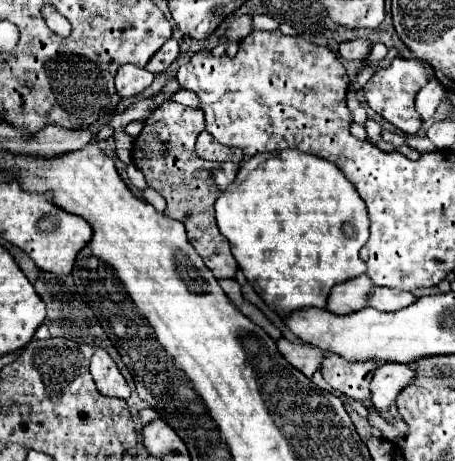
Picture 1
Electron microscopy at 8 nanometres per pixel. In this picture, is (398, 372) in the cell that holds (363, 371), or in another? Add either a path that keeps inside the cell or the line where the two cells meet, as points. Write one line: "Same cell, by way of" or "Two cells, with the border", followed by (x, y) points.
Two cells, with the border (371, 400), (370, 384), (373, 380), (375, 371), (377, 371), (377, 369), (380, 367), (380, 364)

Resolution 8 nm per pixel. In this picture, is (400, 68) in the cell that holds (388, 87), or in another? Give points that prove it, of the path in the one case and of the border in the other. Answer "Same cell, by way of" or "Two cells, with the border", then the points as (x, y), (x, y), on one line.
Same cell, by way of (383, 84)

